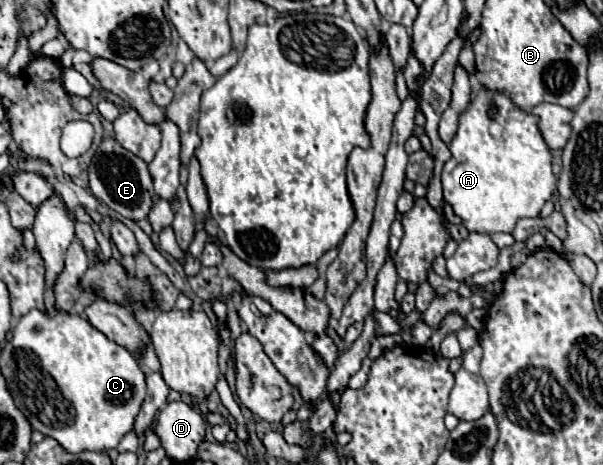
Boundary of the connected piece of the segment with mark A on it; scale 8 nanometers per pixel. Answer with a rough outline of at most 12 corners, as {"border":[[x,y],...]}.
{"border":[[481,86],[441,174],[469,232],[557,188],[539,116]]}

